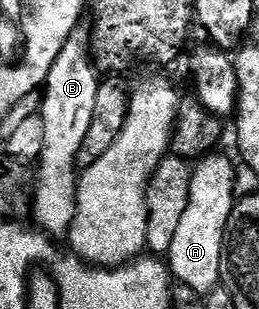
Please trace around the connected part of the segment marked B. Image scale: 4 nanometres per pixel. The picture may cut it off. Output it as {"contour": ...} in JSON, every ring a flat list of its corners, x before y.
{"contour":[[76,31,61,47,61,53,49,71,43,94,41,116,45,123,45,145,37,162,37,184,33,206,34,224,52,238,59,239,71,227,75,214,75,186,77,184,77,158,89,123,93,123,93,103,101,84,89,52,86,32]]}

